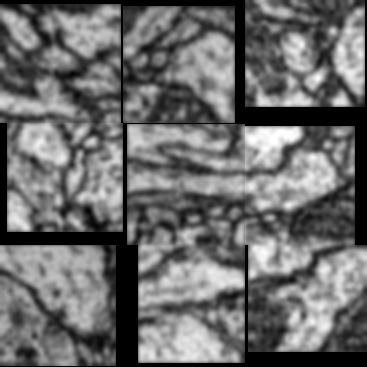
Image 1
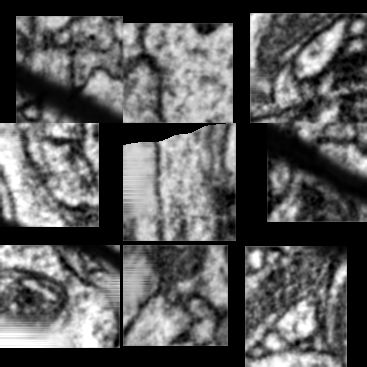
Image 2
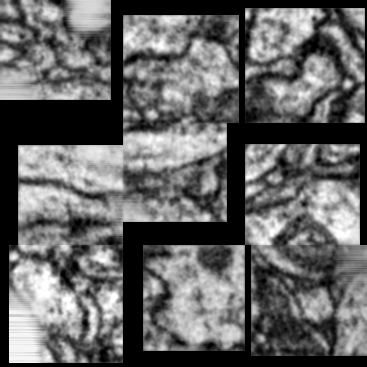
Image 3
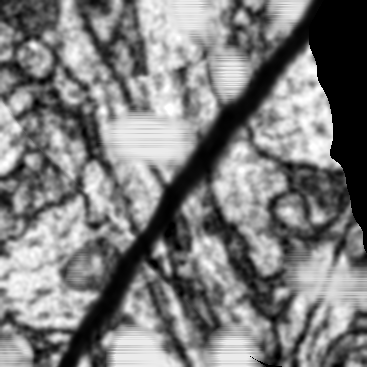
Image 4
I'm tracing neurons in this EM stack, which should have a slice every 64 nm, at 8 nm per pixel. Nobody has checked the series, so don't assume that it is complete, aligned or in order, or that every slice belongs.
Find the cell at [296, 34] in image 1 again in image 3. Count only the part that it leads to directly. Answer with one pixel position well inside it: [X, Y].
[317, 306]

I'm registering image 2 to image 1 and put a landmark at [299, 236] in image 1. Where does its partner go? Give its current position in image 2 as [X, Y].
[88, 210]

